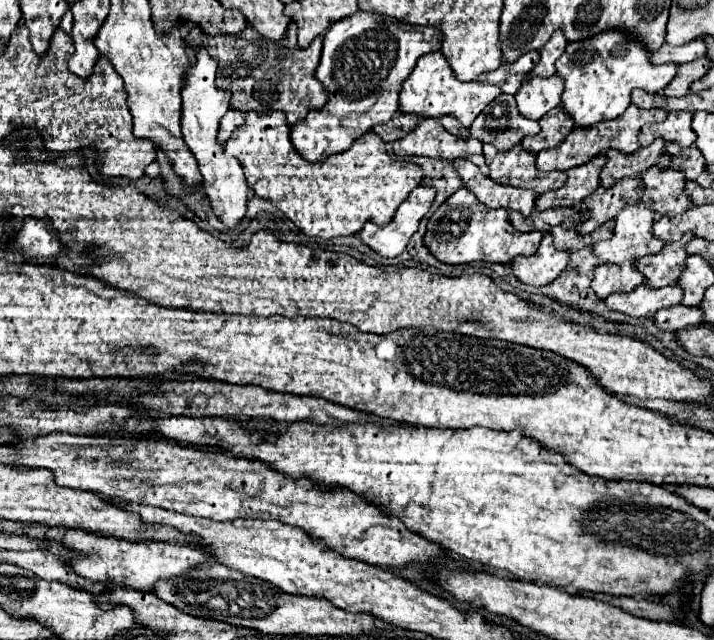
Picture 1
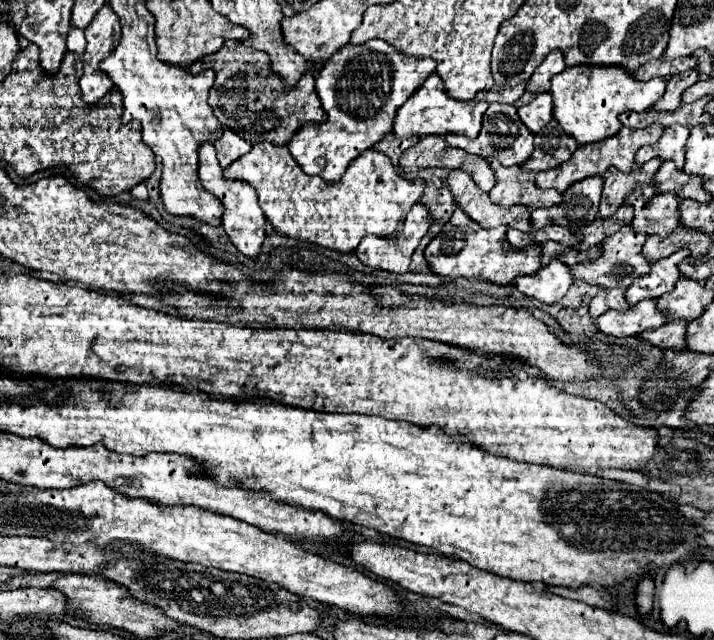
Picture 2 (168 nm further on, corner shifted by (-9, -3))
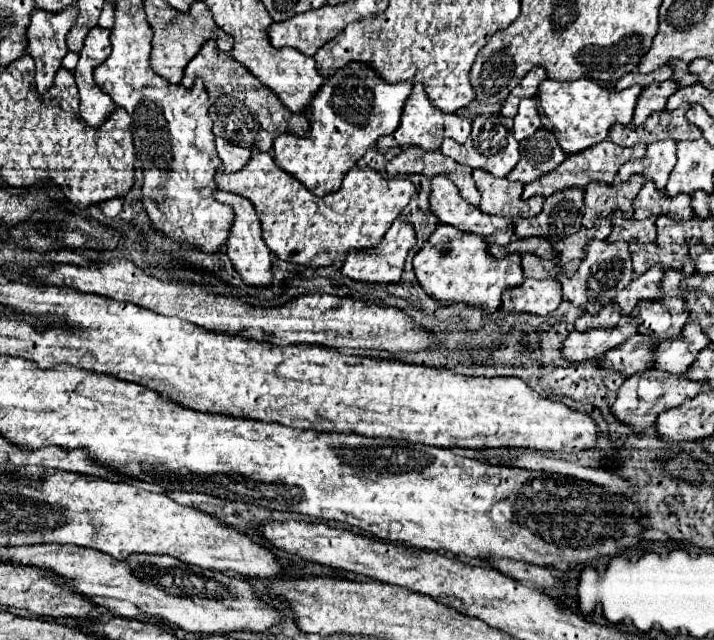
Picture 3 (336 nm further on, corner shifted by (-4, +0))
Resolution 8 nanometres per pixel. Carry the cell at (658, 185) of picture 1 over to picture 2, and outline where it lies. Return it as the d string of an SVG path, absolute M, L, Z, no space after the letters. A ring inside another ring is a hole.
M637 188L627 196L627 202L635 208L633 228L637 232L669 236L679 224L679 196L675 196L675 192L663 192L651 200L643 200L641 190Z

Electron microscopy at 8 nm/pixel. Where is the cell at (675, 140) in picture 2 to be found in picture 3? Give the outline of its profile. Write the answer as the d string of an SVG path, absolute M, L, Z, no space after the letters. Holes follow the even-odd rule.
M658 141L646 149L646 155L642 159L624 163L618 169L618 181L628 181L632 175L644 175L646 181L652 181L656 185L656 189L664 189L674 165L676 141Z

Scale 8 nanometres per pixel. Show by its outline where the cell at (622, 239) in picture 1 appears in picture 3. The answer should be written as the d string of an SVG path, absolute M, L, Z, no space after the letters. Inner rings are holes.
M590 241L586 245L586 257L580 263L578 271L572 277L560 275L558 281L562 285L562 295L566 301L574 303L576 307L590 309L590 307L600 307L606 303L614 301L614 291L624 289L632 281L632 259L628 251L628 243L618 241L618 243L608 243L608 241Z

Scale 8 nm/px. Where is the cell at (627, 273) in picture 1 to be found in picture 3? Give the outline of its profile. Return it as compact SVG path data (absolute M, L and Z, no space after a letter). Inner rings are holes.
M610 303L606 307L600 309L600 313L596 315L590 315L590 313L584 313L582 317L576 319L576 331L582 331L582 329L614 329L614 325L618 325L620 321L620 309L618 305Z

